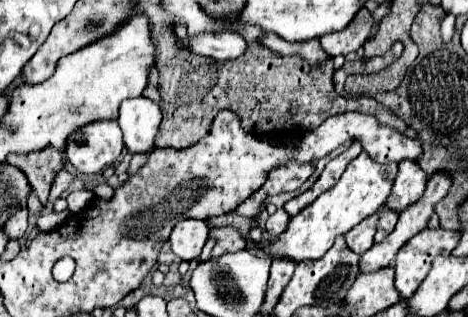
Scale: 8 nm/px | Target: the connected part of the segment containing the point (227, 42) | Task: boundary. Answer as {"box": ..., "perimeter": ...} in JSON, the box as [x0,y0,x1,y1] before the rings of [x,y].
{"box":[175,25,247,61],"perimeter":[[[179,25],[175,33],[185,39],[187,47],[197,53],[197,55],[207,55],[217,61],[227,61],[227,59],[237,59],[239,55],[245,53],[247,41],[235,33],[235,31],[221,31],[221,33],[203,33],[201,37],[187,39],[185,37],[185,25]]]}

